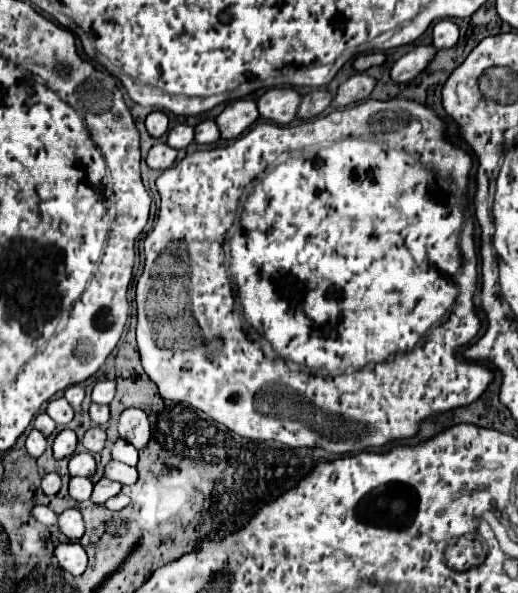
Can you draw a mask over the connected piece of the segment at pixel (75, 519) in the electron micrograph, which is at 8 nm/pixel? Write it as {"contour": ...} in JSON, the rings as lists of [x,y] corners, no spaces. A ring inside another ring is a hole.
{"contour":[[[76,508],[72,510],[64,510],[60,516],[58,516],[58,528],[64,536],[68,536],[70,540],[80,540],[82,534],[84,534],[84,522],[82,522],[82,516]]]}

